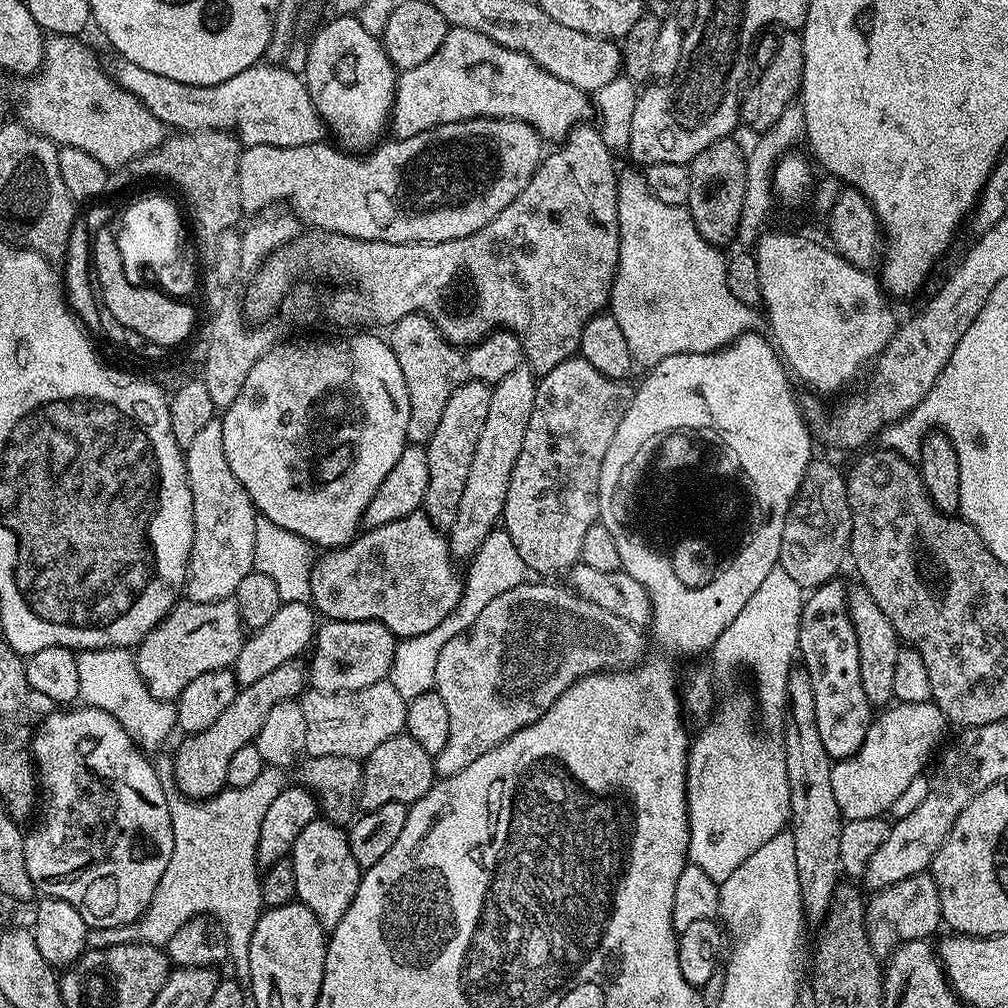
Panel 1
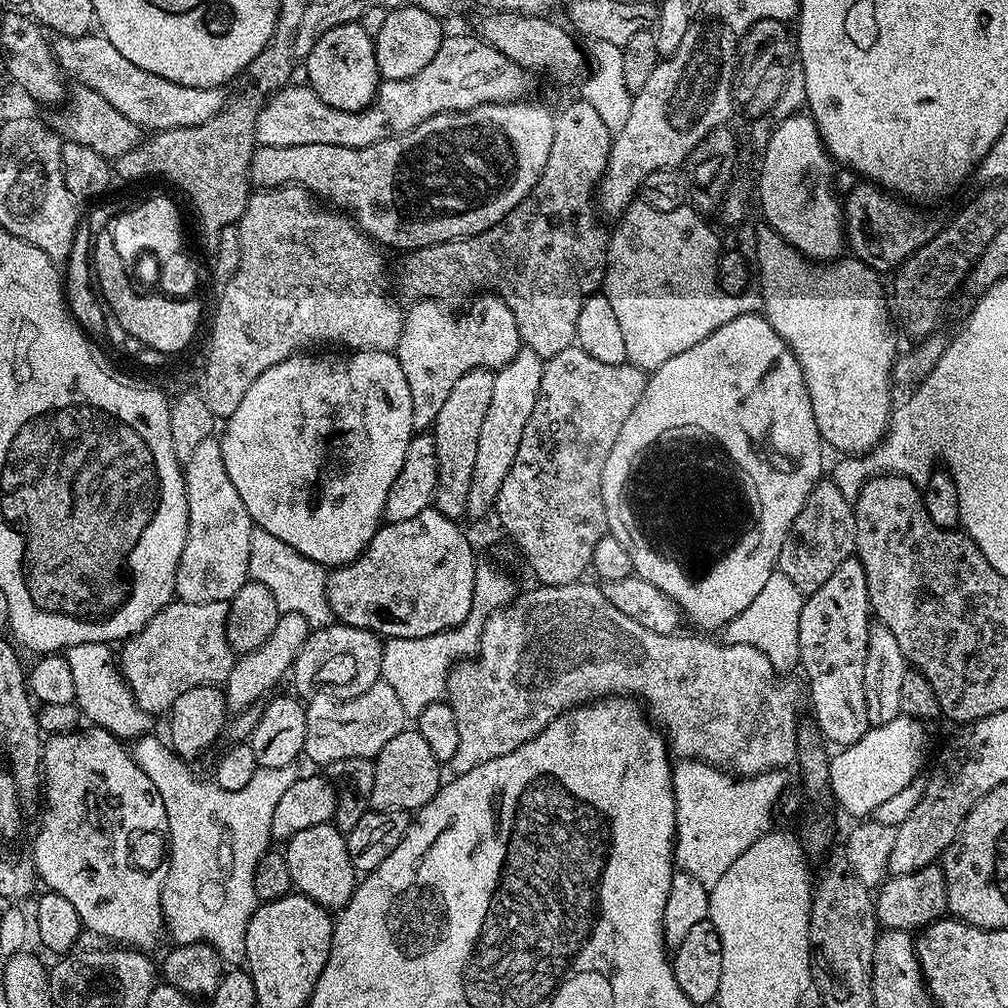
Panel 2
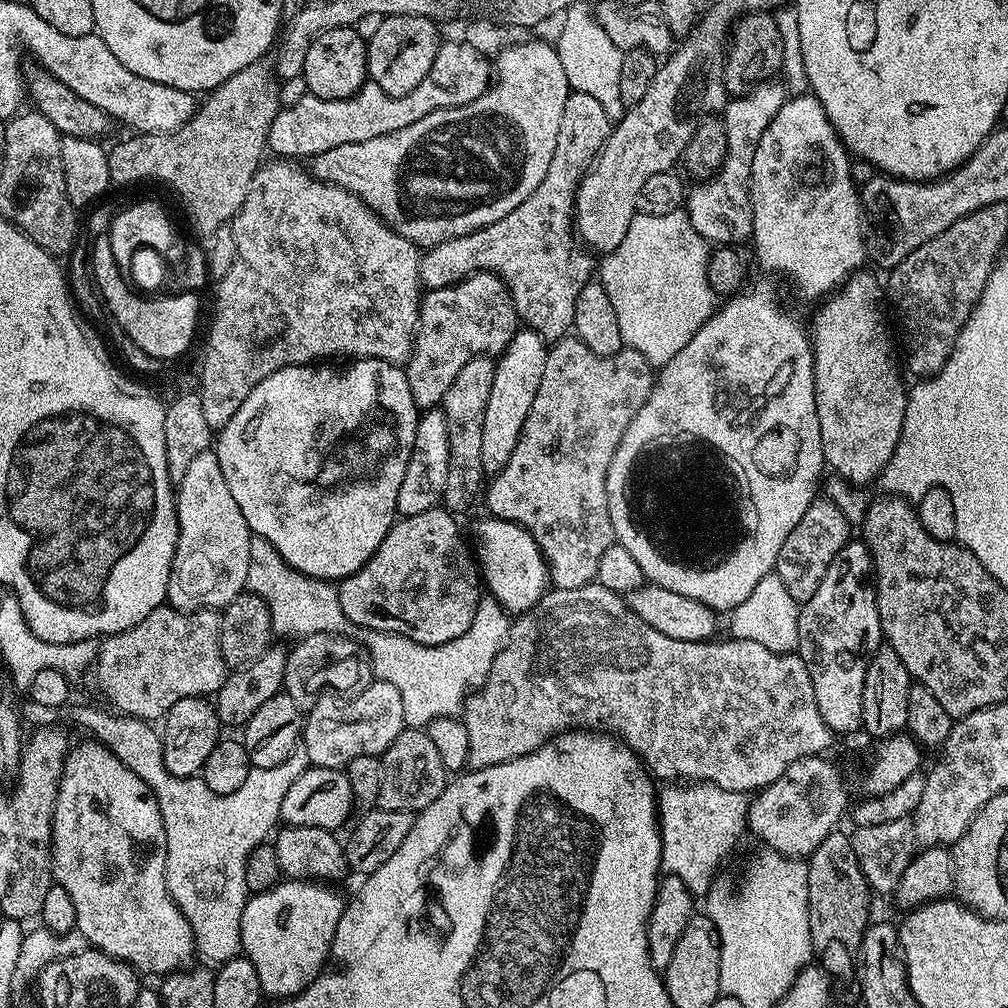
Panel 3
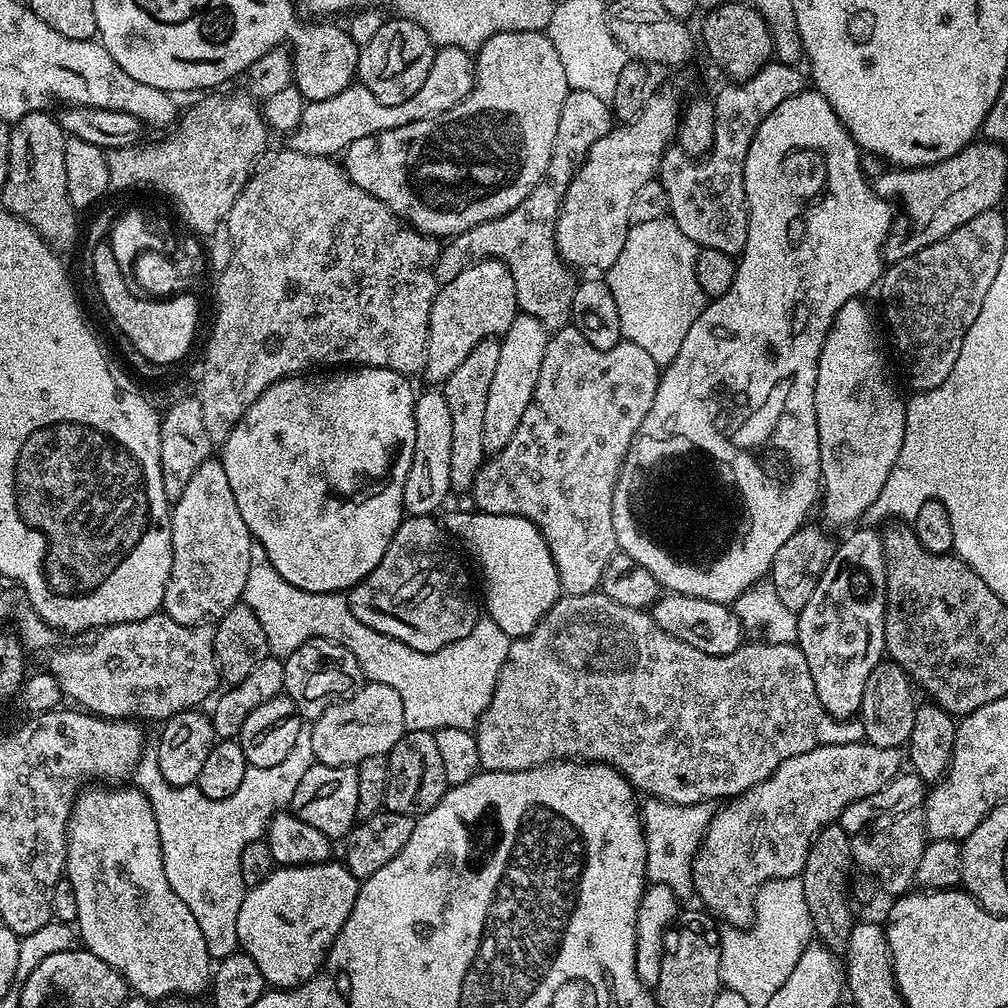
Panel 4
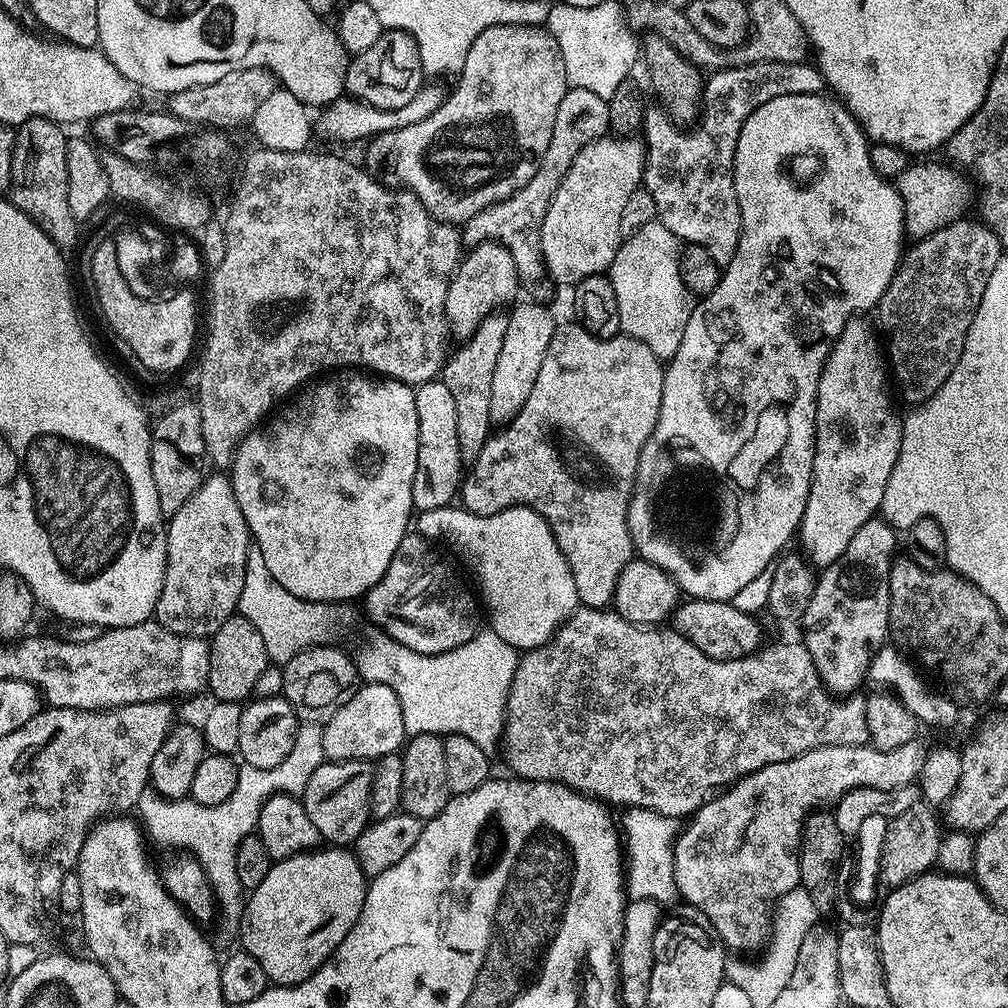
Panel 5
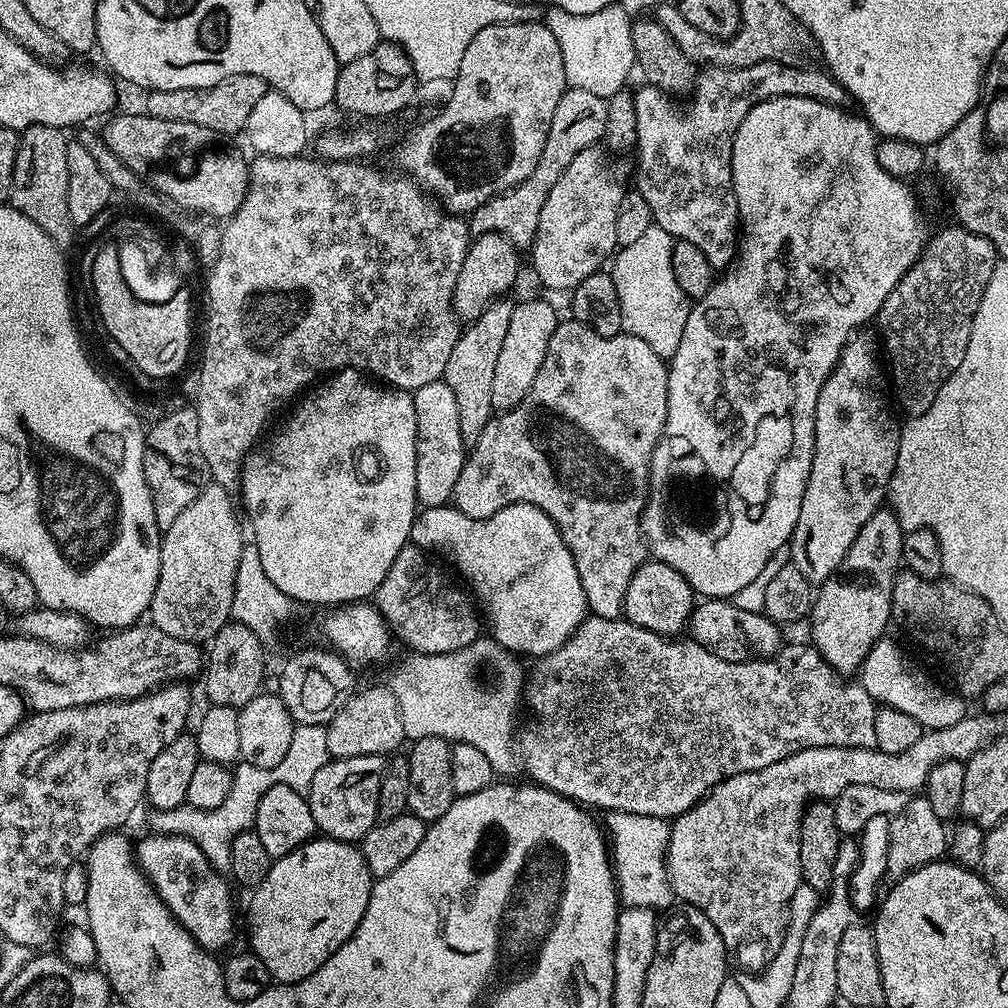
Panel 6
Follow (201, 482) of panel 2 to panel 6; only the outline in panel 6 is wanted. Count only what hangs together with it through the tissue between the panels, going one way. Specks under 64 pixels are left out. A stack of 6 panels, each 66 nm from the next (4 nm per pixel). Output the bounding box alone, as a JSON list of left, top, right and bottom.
[150,482,246,644]

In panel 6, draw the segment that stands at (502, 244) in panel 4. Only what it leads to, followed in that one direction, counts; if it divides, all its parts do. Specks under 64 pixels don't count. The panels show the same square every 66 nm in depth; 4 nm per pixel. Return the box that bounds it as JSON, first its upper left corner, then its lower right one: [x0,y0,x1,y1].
[467,88,608,250]

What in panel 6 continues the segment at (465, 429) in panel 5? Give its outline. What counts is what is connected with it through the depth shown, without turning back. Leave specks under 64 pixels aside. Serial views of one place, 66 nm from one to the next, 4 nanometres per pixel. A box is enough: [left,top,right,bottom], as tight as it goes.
[442,298,513,446]

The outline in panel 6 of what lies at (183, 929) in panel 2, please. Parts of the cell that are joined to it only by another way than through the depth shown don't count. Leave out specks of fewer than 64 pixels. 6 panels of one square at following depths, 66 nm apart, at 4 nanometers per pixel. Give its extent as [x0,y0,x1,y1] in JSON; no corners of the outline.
[153,724,330,874]

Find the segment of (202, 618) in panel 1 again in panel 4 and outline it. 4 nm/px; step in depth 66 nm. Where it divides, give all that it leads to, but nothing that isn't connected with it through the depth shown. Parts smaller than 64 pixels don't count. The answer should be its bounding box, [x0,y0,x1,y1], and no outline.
[46,611,221,722]

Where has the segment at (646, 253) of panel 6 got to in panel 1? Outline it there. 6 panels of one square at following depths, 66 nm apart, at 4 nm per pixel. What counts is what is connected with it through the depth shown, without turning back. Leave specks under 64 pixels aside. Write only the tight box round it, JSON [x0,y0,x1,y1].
[610,171,762,370]

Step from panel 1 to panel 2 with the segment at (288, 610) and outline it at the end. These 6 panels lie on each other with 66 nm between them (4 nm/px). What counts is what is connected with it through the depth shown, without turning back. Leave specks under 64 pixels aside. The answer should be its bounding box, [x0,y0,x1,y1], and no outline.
[222,612,309,714]

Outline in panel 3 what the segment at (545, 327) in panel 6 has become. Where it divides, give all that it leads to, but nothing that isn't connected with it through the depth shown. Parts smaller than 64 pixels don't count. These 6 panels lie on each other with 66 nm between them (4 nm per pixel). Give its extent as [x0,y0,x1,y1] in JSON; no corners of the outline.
[482,326,549,474]

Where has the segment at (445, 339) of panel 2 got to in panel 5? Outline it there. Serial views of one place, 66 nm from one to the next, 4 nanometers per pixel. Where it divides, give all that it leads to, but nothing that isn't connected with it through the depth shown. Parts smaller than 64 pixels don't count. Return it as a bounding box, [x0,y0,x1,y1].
[444,241,522,342]

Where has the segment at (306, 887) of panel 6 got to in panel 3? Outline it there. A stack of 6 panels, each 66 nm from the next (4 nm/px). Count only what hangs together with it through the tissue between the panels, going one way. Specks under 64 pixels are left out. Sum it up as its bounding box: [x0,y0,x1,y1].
[240,879,345,998]

